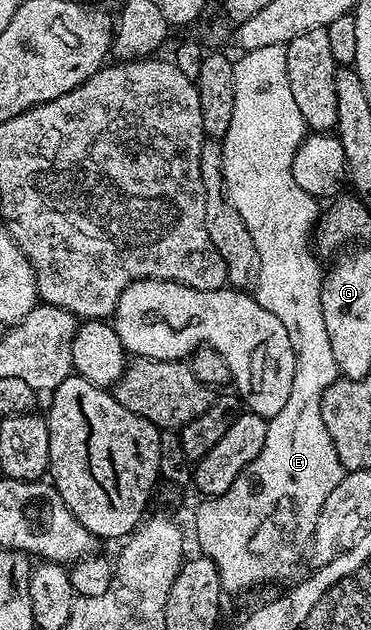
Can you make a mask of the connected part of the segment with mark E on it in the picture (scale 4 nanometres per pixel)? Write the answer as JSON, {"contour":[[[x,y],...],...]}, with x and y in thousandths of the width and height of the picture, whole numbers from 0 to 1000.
{"contour":[[[760,71],[693,75],[663,79],[655,92],[631,98],[636,149],[628,189],[615,211],[596,219],[601,235],[601,275],[609,310],[660,351],[690,394],[693,449],[698,460],[682,470],[779,525],[779,544],[790,544],[795,594],[779,635],[747,659],[720,670],[714,710],[628,760],[628,773],[590,789],[539,794],[526,814],[526,852],[536,857],[534,876],[574,887],[590,916],[612,910],[644,910],[644,916],[612,916],[604,937],[633,922],[666,922],[655,910],[677,903],[666,890],[666,865],[677,865],[677,846],[698,833],[698,821],[730,814],[730,770],[763,770],[774,795],[795,802],[811,819],[841,803],[865,798],[919,767],[930,746],[887,684],[876,684],[876,665],[865,665],[865,633],[900,605],[916,603],[908,570],[898,570],[898,544],[887,544],[887,525],[876,525],[876,500],[865,500],[865,456],[876,438],[873,422],[841,395],[844,365],[865,340],[865,325],[836,313],[790,284],[790,252],[822,216],[811,176],[790,159],[779,138],[779,119],[768,106],[771,76]]]}

